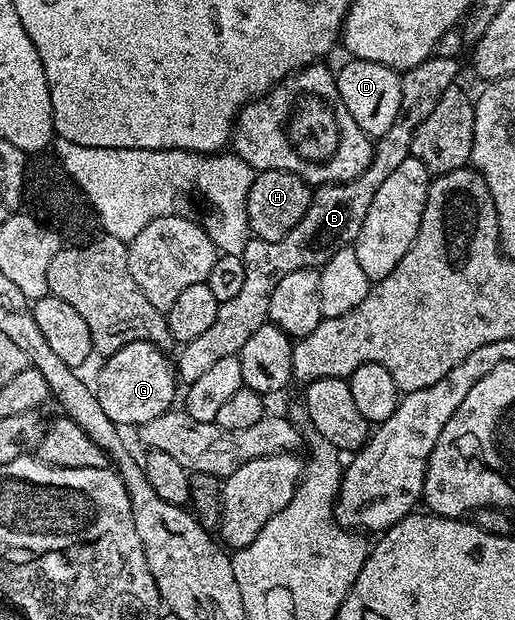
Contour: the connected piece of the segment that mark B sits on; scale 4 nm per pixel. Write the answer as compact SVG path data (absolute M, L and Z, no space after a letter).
M442 54L432 55L430 60L421 62L417 66L406 69L402 73L401 82L401 110L397 110L397 118L393 118L393 126L385 130L385 134L378 137L373 148L371 164L353 180L343 180L339 184L321 184L314 189L309 210L305 210L305 218L285 234L277 242L252 238L247 241L243 251L243 265L245 266L245 282L241 290L229 302L220 304L217 310L217 319L213 326L205 330L193 342L182 345L177 360L177 376L184 385L197 382L205 370L209 370L221 358L238 356L239 351L249 342L249 337L257 331L257 326L268 323L267 311L269 298L273 290L277 290L277 282L285 278L293 270L315 268L321 266L338 248L354 245L357 234L361 230L361 222L365 222L365 214L369 214L369 205L377 195L377 190L401 162L411 155L413 134L429 113L433 106L437 106L437 98L445 94L445 90L456 83L459 76L459 63L456 57L447 57Z

